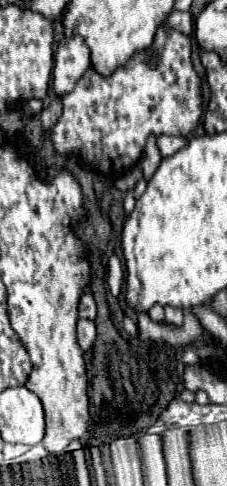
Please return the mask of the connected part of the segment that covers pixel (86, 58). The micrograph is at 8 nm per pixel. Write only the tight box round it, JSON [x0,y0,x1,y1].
[52,35,90,97]

